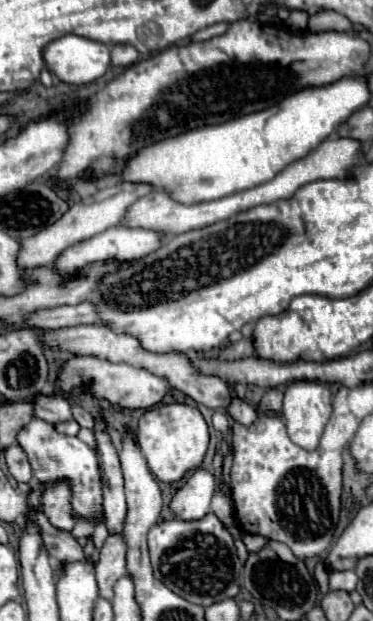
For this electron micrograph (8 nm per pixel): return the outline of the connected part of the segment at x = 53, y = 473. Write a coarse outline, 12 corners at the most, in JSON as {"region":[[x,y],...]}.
{"region":[[33,418],[17,434],[37,482],[67,478],[75,512],[101,520],[97,456]]}

